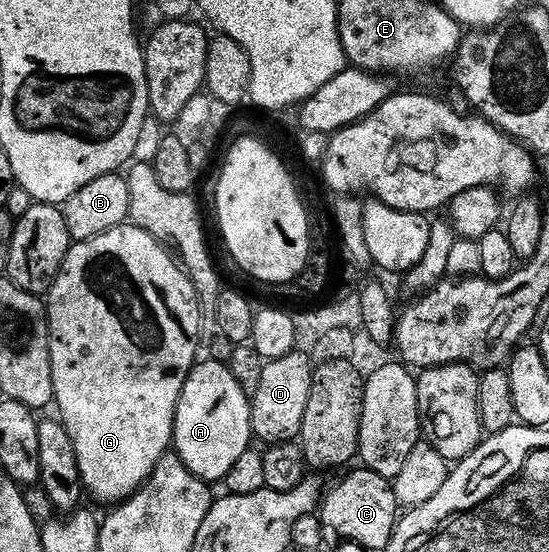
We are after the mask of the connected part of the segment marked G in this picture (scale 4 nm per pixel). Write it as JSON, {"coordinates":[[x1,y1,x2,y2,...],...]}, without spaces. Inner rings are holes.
{"coordinates":[[121,224,102,232,93,238,81,242,73,241,68,254,56,273,52,288,46,295,46,323,48,322,48,347,46,353,50,360,50,376,52,377,52,397,55,413,59,422,66,428,70,436,70,444,74,446,74,456,80,473,80,484,100,502,115,504,130,497,150,476,150,472,158,464,163,454,169,453,173,445,172,425,176,415,176,405,182,392,182,384,197,361,196,342,200,338,198,324,198,304,196,293,188,275,178,265,177,259,160,243,154,240,142,228,131,224]]}

